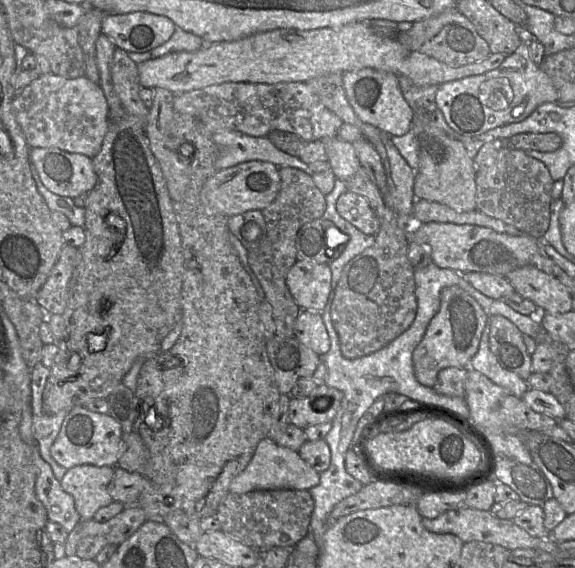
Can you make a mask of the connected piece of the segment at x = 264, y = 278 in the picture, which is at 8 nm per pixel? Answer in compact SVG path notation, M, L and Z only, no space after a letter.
M280 167L281 188L276 199L262 210L266 222L266 236L262 243L249 250L248 264L272 307L279 337L294 336L296 320L302 309L295 302L286 283L287 274L297 259L296 236L304 224L323 218L326 210L326 195L315 185L312 174L294 167Z

